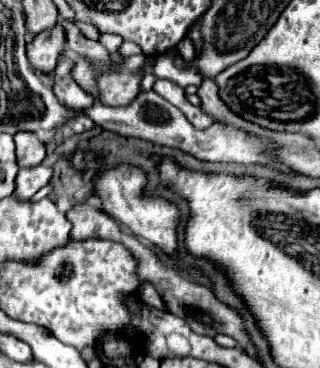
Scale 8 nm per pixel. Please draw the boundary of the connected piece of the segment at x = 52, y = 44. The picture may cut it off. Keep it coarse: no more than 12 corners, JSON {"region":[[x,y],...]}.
{"region":[[63,25],[41,31],[27,45],[37,75],[57,67],[67,47]]}

